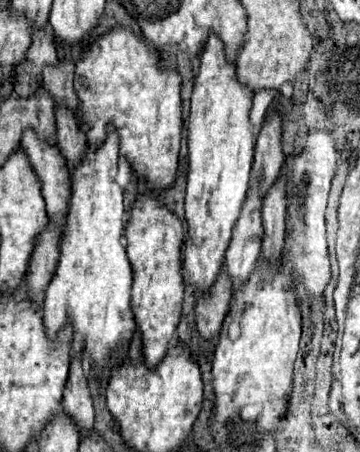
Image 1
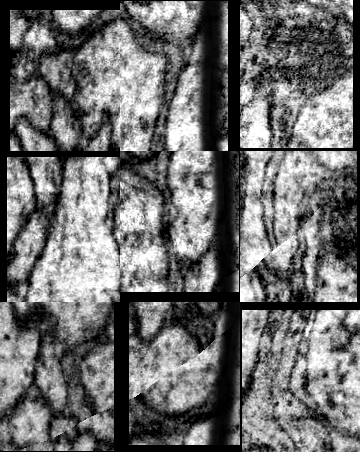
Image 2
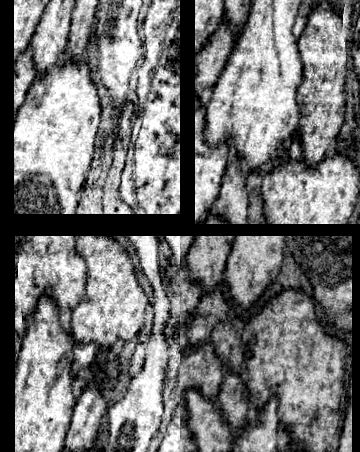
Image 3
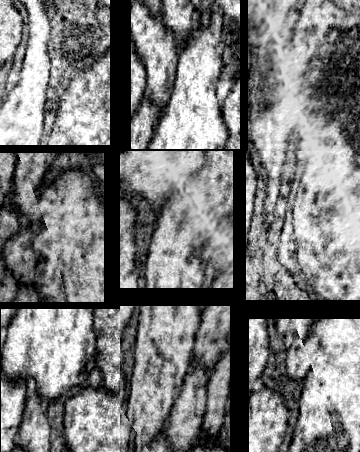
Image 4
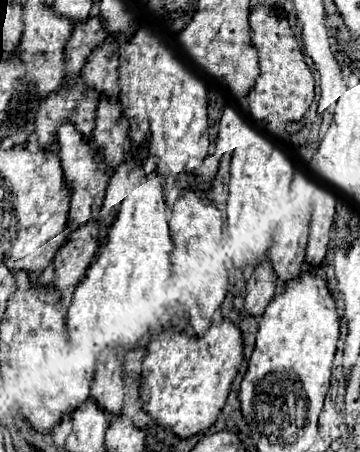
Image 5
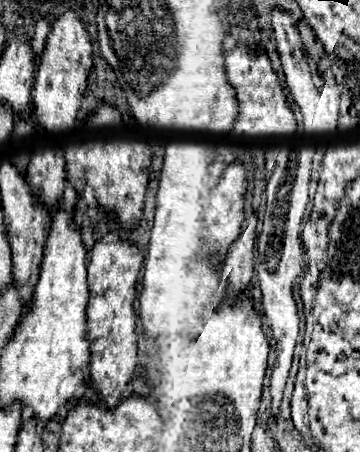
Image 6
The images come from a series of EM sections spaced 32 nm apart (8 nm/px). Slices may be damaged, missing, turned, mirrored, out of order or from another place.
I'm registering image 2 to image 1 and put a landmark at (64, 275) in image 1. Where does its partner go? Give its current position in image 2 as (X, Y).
(49, 255)

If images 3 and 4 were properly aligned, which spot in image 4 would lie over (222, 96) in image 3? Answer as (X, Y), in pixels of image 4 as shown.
(19, 321)

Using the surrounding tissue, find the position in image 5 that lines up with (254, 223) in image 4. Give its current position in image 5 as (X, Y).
(337, 357)

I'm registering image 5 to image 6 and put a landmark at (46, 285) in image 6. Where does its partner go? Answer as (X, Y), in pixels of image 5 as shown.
(125, 231)

